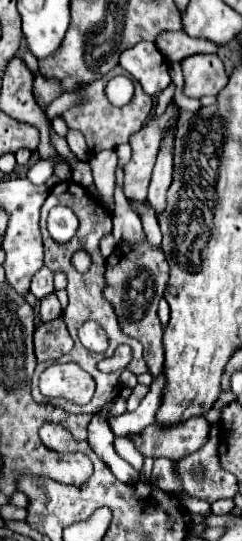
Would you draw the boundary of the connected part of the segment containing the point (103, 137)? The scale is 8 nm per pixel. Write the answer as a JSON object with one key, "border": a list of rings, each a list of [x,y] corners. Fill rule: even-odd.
{"border":[[[115,67],[111,69],[111,73],[107,73],[107,79],[99,79],[99,81],[91,81],[91,85],[79,85],[79,89],[73,89],[71,93],[77,93],[81,97],[81,103],[77,103],[75,107],[67,109],[61,117],[63,121],[69,125],[69,129],[79,129],[83,135],[85,135],[85,141],[90,153],[99,153],[103,149],[115,149],[117,145],[121,143],[127,143],[129,141],[129,135],[133,135],[135,131],[139,131],[145,123],[145,119],[149,117],[151,113],[151,107],[153,107],[153,101],[147,93],[143,93],[141,85],[137,79],[133,79],[133,85],[135,85],[135,95],[131,99],[129,105],[125,107],[113,107],[105,93],[103,93],[103,87],[105,83],[115,77],[115,75],[129,75],[123,67]]]}

